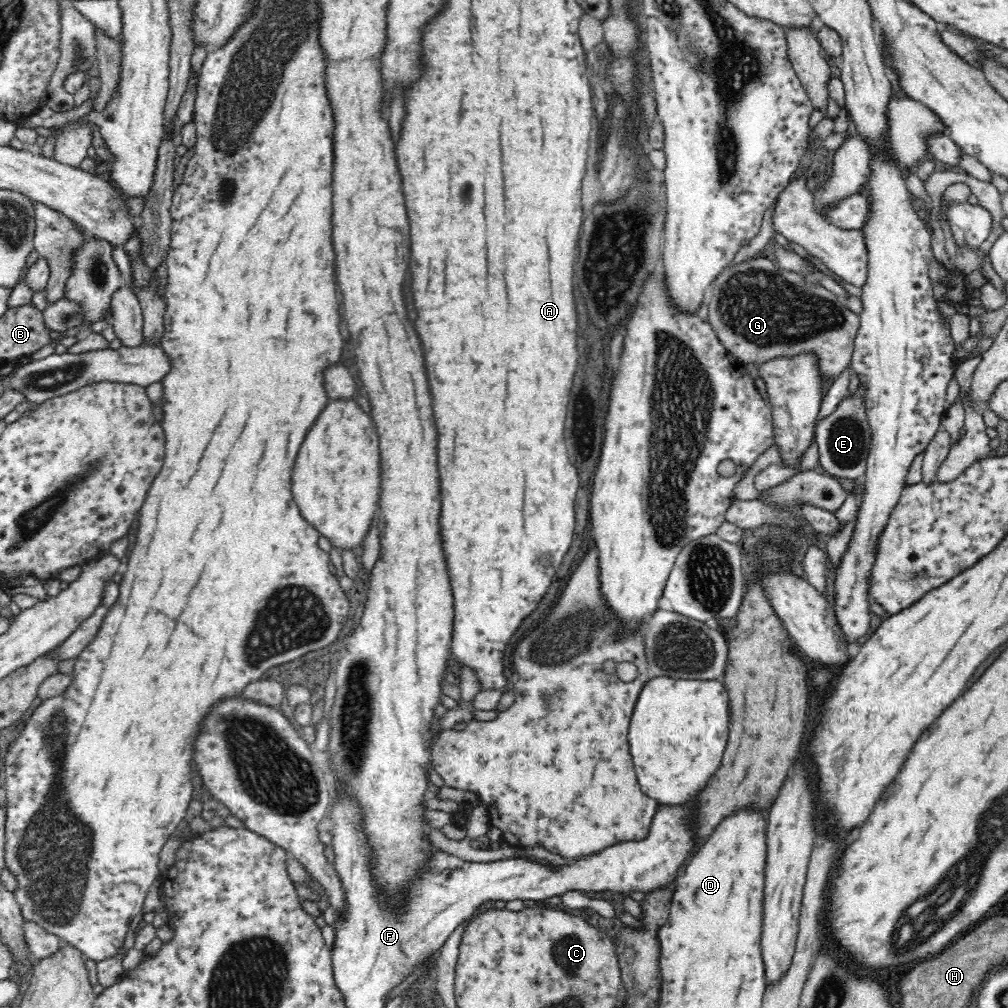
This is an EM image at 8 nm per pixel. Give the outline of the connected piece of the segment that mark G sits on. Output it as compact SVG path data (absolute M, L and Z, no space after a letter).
M765 254L740 264L731 264L714 279L709 320L723 346L743 363L763 365L772 359L791 359L807 354L816 359L820 381L831 385L849 368L860 328L859 316L851 312L838 295L826 290L820 283L810 281L800 272L780 268L774 259Z

